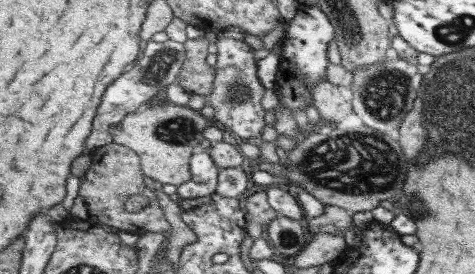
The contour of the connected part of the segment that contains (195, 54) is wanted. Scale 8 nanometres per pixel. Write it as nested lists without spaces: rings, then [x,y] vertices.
[[[205,37],[189,39],[185,46],[186,61],[176,83],[184,86],[191,94],[200,94],[206,98],[213,91],[216,75],[216,67],[206,64],[205,61],[209,54],[209,40]]]

